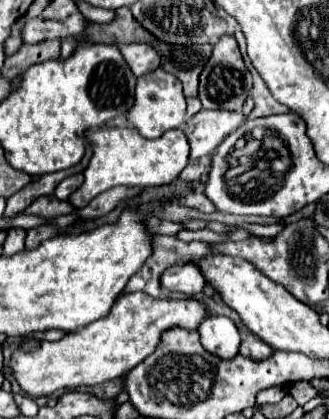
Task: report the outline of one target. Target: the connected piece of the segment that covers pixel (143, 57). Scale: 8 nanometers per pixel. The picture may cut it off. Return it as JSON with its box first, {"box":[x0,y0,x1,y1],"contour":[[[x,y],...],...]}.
{"box":[120,43,160,77],"contour":[[[132,43],[132,45],[120,45],[120,53],[124,55],[126,63],[130,65],[132,73],[136,77],[144,75],[150,69],[156,69],[160,65],[158,53],[146,45],[146,43]]]}

